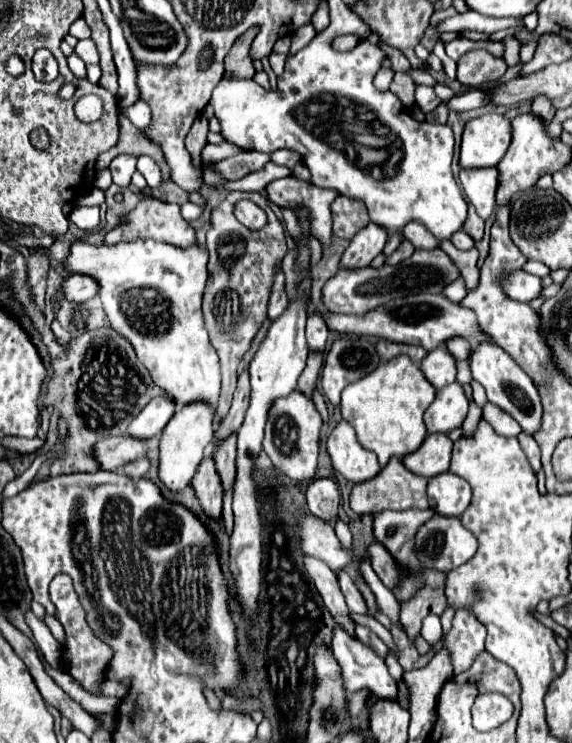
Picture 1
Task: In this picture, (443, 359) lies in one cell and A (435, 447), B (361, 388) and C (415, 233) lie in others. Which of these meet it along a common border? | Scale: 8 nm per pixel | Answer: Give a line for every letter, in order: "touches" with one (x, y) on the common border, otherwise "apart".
A: apart
B: touches (426, 378)
C: apart

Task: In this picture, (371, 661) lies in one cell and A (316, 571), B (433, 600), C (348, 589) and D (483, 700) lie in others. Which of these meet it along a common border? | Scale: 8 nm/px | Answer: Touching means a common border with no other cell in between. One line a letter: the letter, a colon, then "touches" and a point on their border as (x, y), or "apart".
A: touches (344, 628)
B: apart
C: apart
D: apart

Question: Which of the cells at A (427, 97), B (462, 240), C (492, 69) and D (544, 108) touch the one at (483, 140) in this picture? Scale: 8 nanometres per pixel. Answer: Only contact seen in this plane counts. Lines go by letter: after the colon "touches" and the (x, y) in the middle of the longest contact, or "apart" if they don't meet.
A: apart
B: apart
C: apart
D: apart

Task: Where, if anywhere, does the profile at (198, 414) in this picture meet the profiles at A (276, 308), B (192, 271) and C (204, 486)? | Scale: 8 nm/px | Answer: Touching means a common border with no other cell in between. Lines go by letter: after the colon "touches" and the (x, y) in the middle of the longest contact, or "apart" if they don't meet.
A: apart
B: touches (198, 403)
C: touches (197, 468)

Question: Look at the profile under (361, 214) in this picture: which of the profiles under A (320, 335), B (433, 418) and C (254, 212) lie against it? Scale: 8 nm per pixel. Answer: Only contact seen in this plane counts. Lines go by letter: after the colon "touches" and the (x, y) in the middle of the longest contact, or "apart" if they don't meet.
A: apart
B: apart
C: apart

